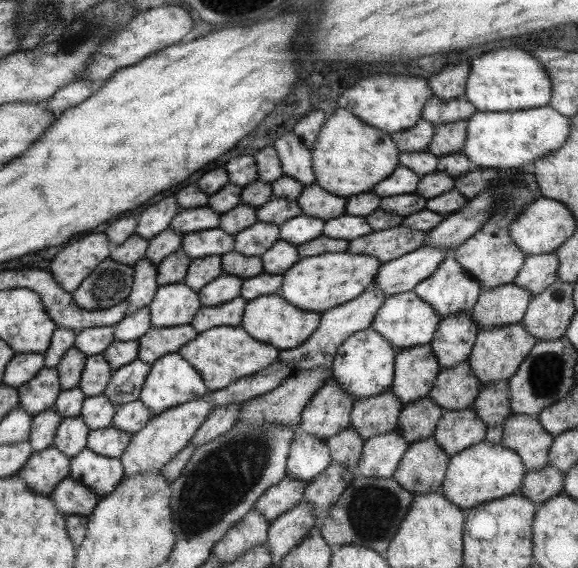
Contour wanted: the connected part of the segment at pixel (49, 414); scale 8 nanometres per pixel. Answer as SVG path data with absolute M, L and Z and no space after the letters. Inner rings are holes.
M53 406L32 416L30 434L28 434L27 439L32 453L38 453L38 451L53 445L54 432L56 432L61 419L62 417L54 411Z

